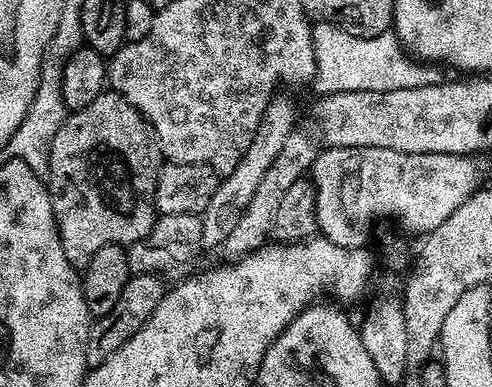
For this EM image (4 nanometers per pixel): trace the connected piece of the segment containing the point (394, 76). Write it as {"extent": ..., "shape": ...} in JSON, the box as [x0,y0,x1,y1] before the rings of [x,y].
{"extent":[312,23,412,96],"shape":[[[314,23],[312,45],[316,57],[312,87],[319,91],[319,96],[336,95],[345,91],[367,91],[370,87],[412,89],[411,56],[393,30],[367,39],[365,34],[337,27],[334,23]]]}

